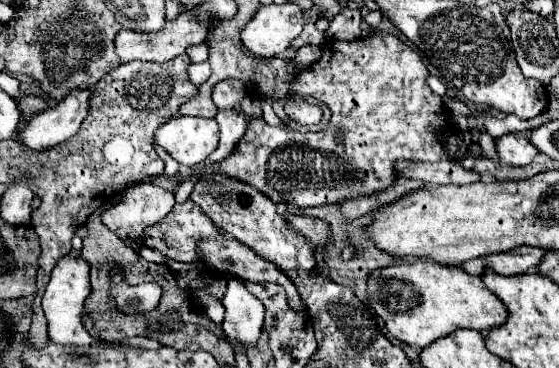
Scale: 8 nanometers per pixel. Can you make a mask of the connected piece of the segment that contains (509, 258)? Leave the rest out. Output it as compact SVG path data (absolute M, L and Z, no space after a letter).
M515 247L505 253L495 253L485 257L485 267L499 273L499 275L519 275L519 273L529 273L537 267L537 263L543 259L543 249L541 247Z

